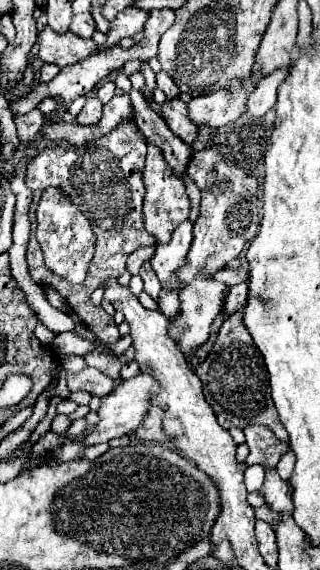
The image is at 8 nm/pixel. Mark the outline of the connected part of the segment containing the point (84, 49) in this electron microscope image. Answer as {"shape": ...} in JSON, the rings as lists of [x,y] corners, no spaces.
{"shape":[[[47,26],[39,34],[39,58],[47,64],[57,64],[57,66],[69,66],[77,64],[83,58],[91,56],[97,52],[97,44],[93,40],[83,40],[71,32],[65,36],[53,34],[53,30]]]}

